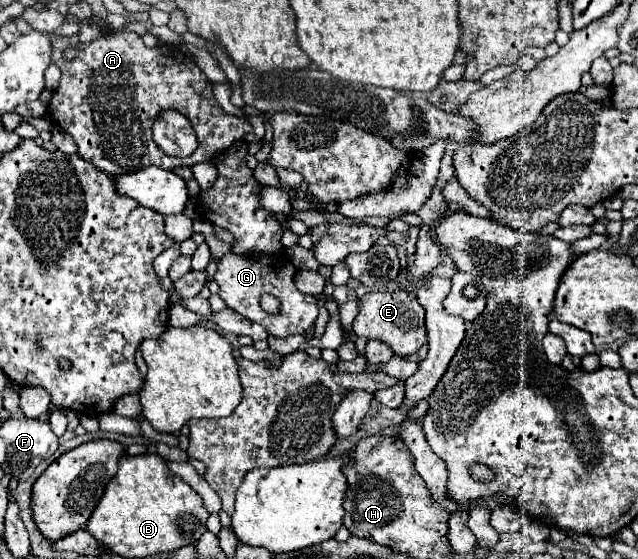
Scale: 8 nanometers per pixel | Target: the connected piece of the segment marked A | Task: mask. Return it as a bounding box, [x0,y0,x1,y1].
[48,26,252,176]

